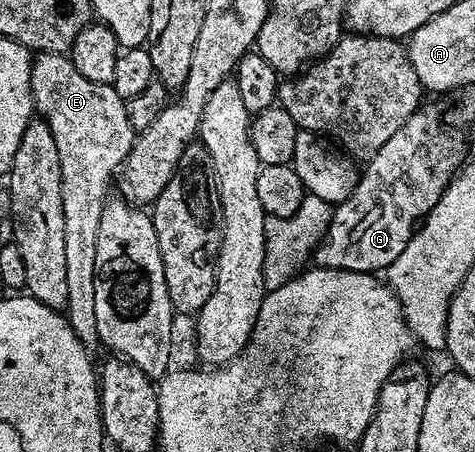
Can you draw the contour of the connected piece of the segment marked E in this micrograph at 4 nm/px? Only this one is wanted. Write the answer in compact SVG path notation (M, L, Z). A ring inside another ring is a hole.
M37 53L32 58L30 67L30 91L33 97L33 104L36 112L39 114L40 120L47 123L47 127L51 127L51 135L55 135L55 151L59 151L59 167L61 168L61 190L63 191L63 240L65 240L67 254L67 303L64 312L67 314L69 326L75 331L75 335L85 344L85 348L93 351L98 348L97 328L95 327L95 243L99 243L99 219L105 210L107 194L109 189L109 180L114 180L115 174L124 166L125 157L131 151L135 140L135 134L131 123L127 119L127 111L125 110L126 98L117 94L112 84L95 83L89 79L79 75L79 71L75 69L70 58L63 53Z

